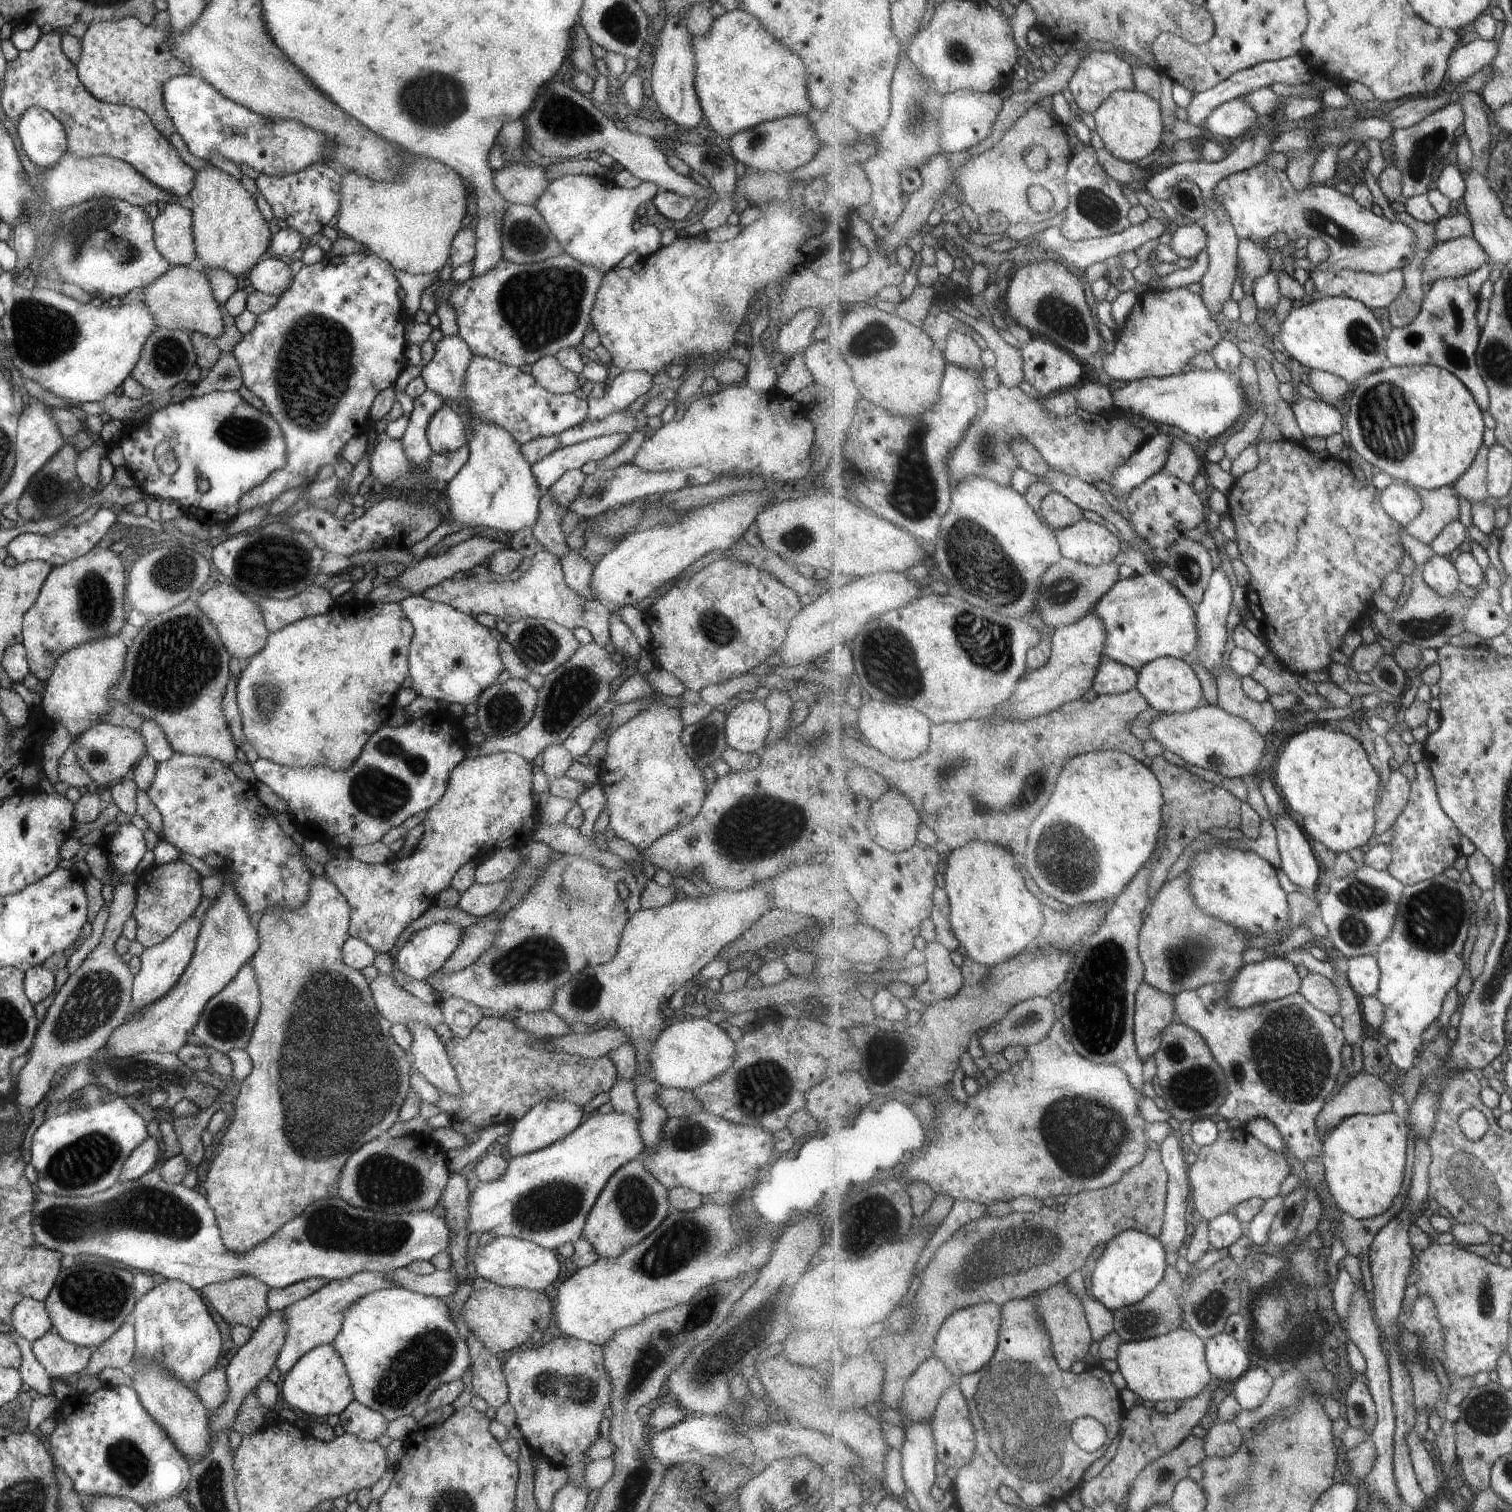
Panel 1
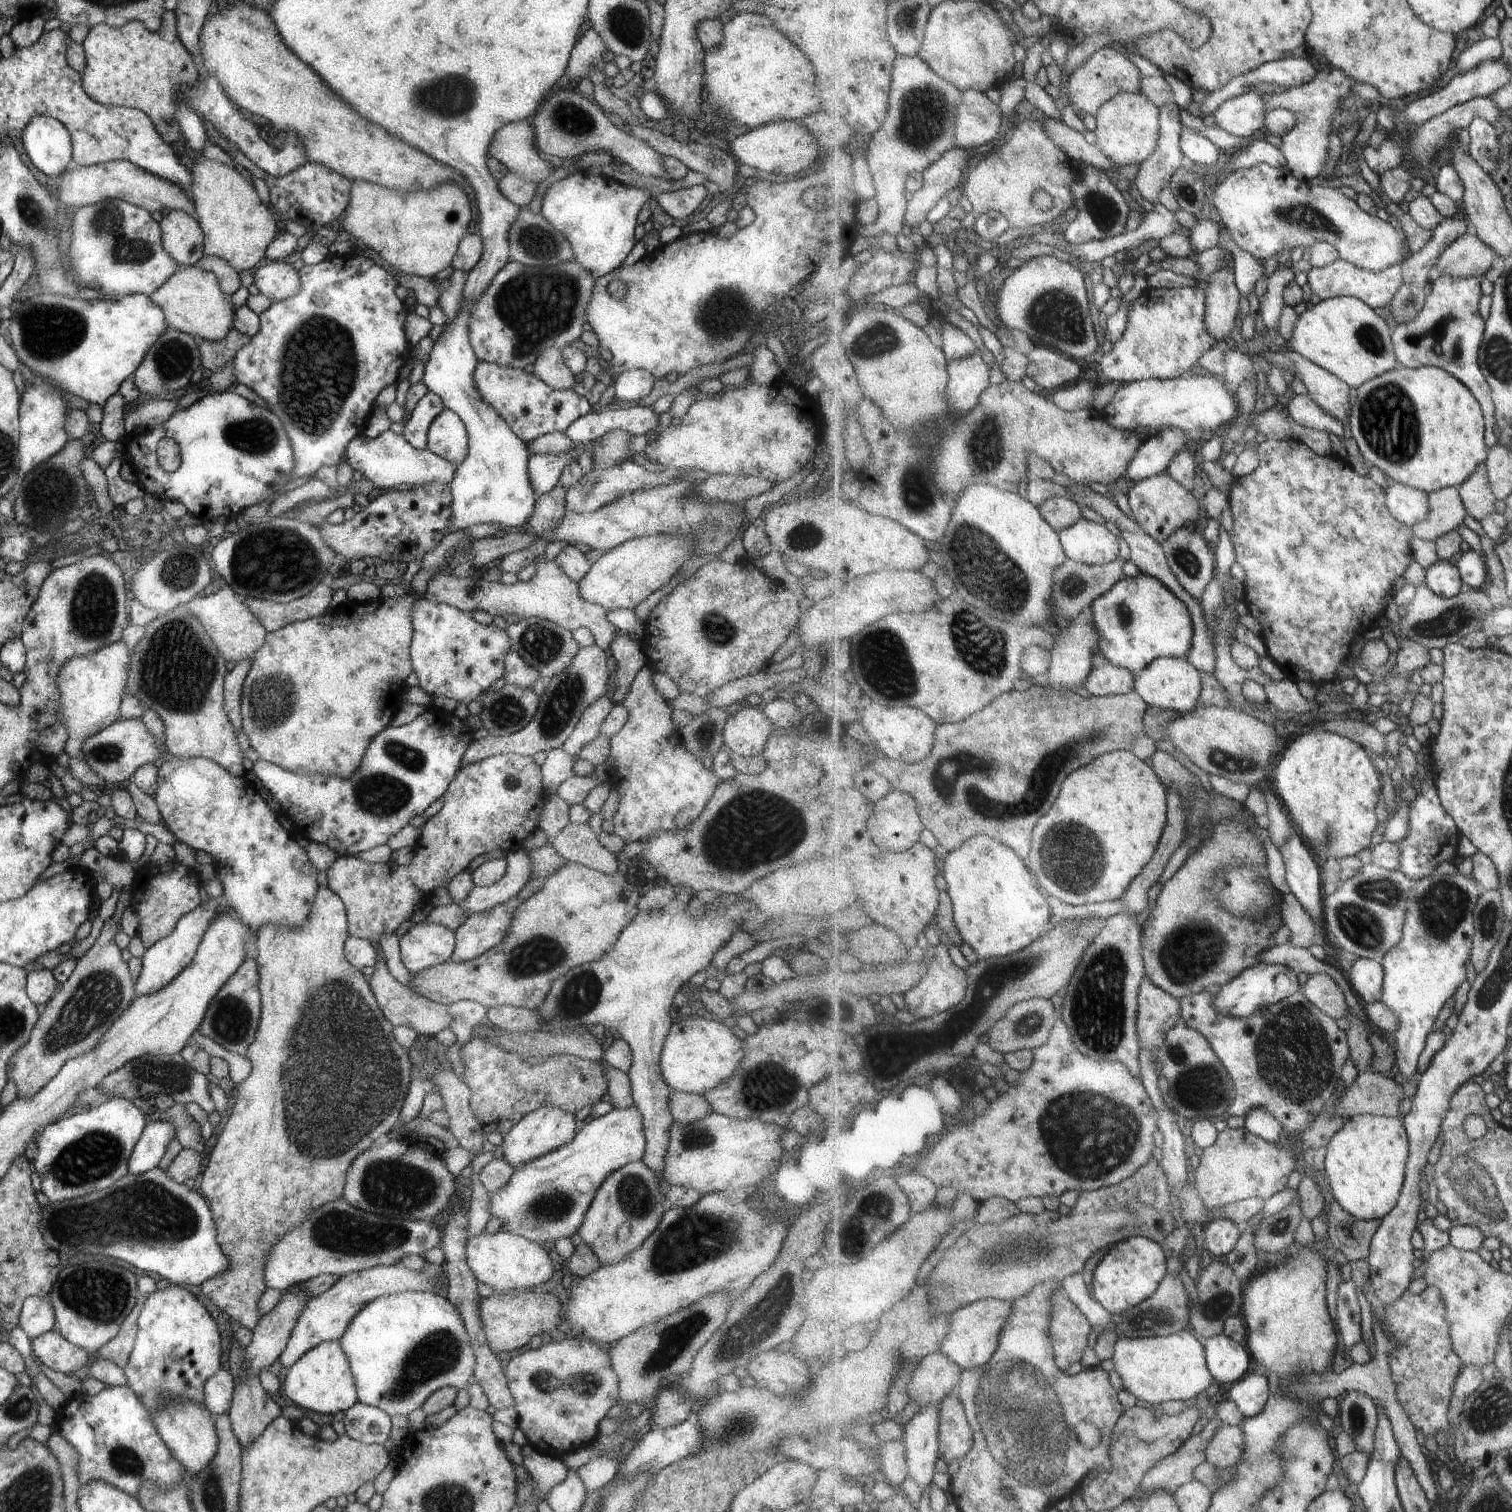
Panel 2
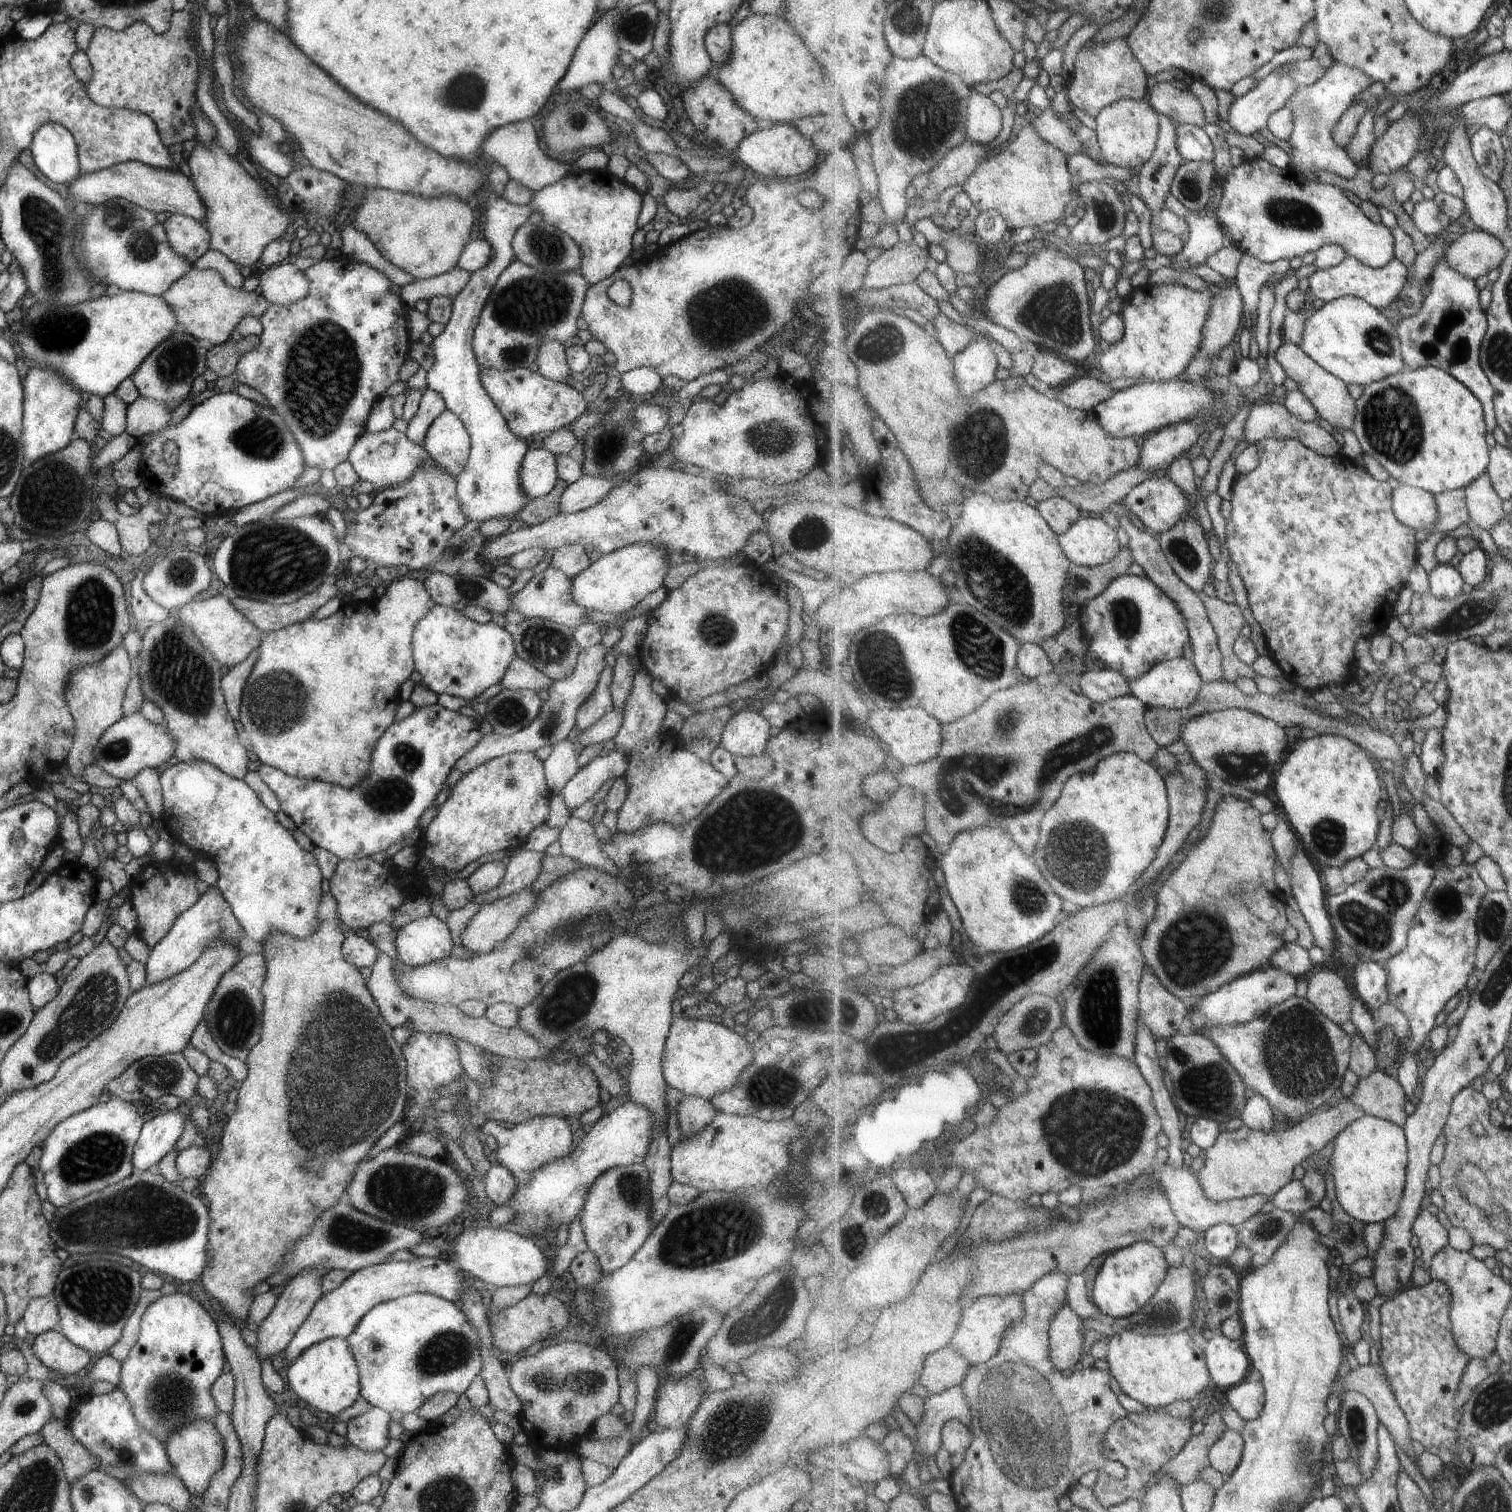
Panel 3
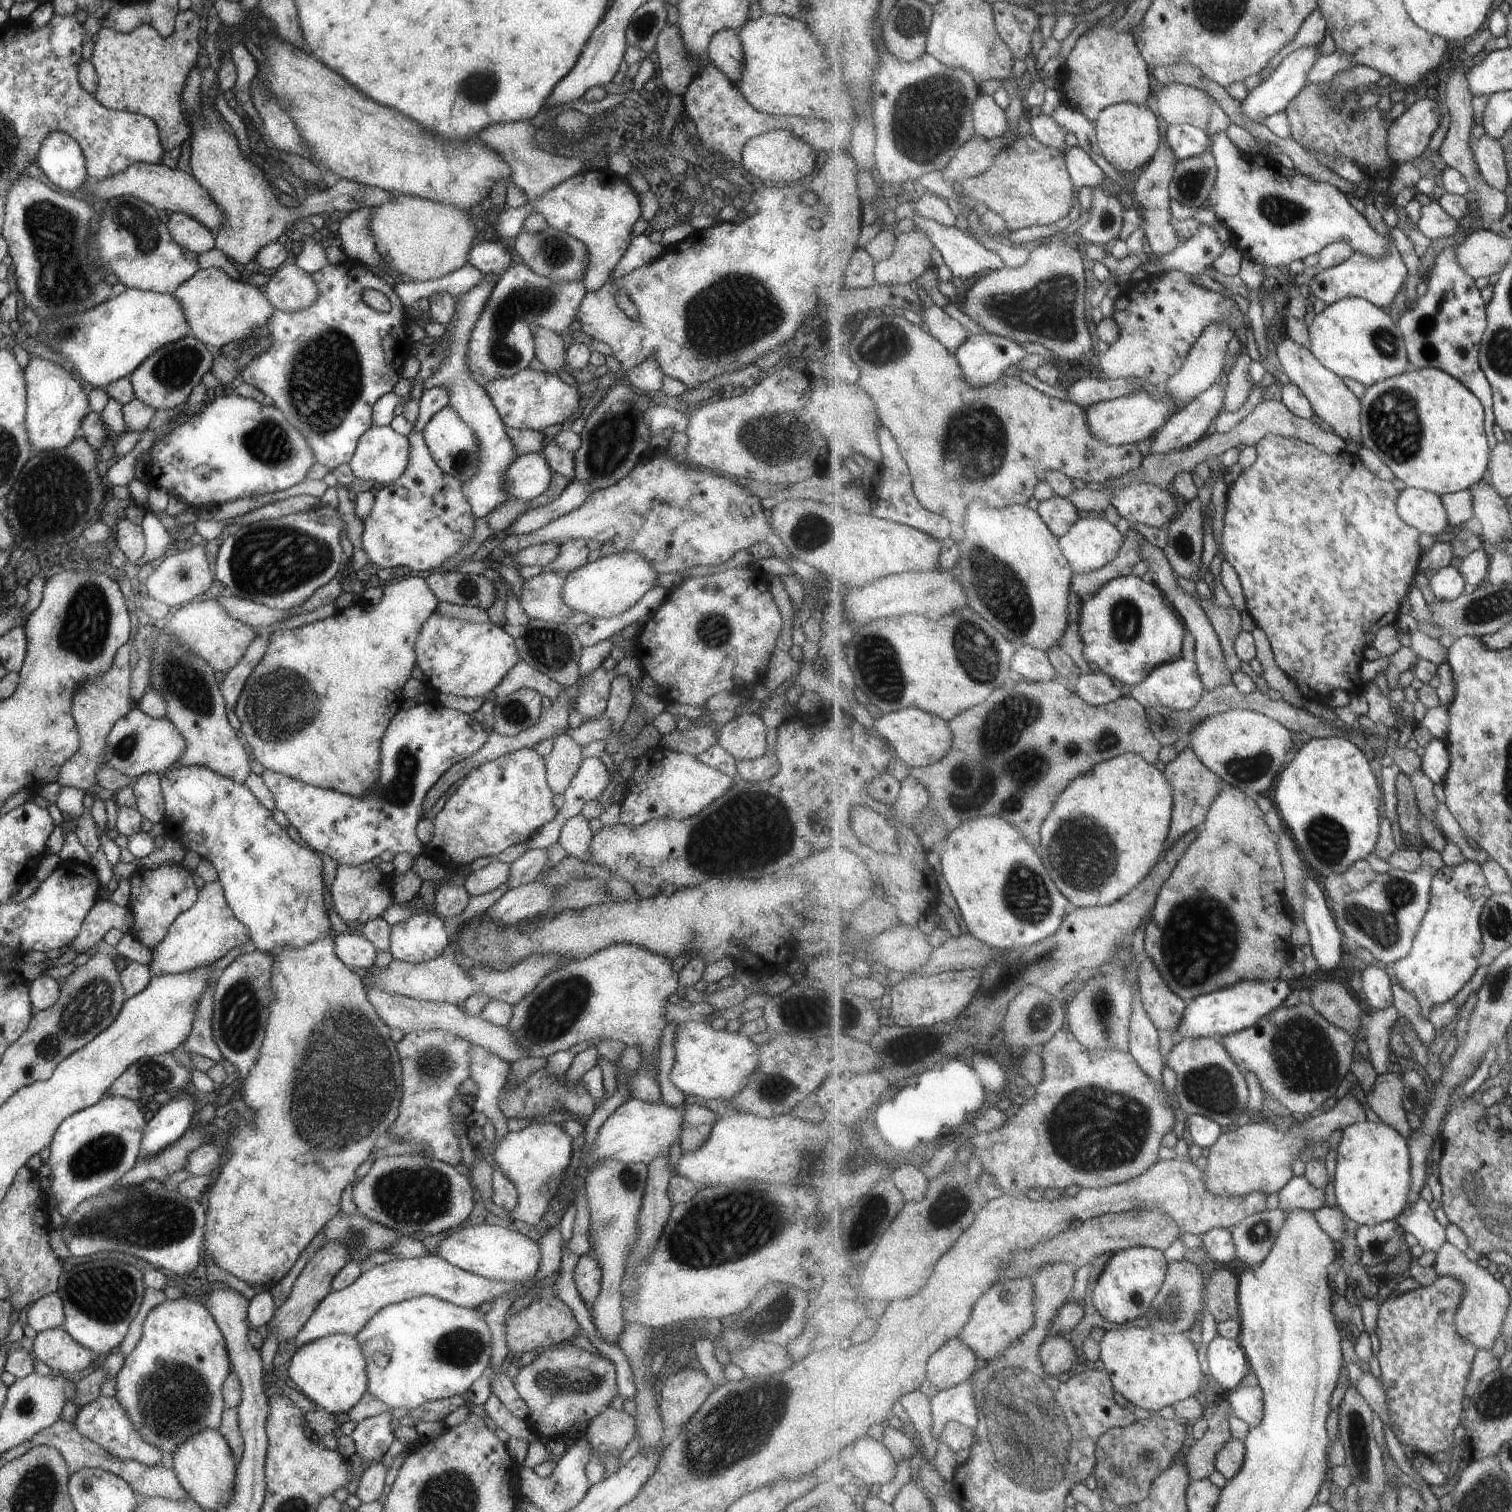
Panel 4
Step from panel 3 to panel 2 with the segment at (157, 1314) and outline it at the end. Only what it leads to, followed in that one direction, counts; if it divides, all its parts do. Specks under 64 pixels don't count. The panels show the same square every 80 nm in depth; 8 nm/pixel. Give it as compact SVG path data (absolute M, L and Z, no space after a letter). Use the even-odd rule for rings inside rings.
M170 1284L163 1290L147 1295L136 1318L136 1325L136 1337L127 1364L122 1368L126 1378L124 1385L138 1396L148 1414L153 1413L166 1399L186 1399L203 1404L203 1383L221 1366L219 1330L203 1305L183 1286Z

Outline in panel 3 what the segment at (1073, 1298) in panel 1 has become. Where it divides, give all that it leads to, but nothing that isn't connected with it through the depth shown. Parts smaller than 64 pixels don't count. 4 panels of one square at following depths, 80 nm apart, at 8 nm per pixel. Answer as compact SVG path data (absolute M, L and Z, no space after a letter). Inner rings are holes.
M1065 1305L1050 1329L1050 1359L1057 1370L1065 1372L1081 1360L1083 1349L1083 1319Z

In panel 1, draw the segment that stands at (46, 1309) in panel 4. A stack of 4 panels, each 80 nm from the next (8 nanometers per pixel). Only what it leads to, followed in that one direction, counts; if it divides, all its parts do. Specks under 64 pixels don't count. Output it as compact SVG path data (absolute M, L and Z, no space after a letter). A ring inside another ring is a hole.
M22 1298L11 1313L12 1330L30 1343L42 1334L52 1330L52 1324L43 1301Z

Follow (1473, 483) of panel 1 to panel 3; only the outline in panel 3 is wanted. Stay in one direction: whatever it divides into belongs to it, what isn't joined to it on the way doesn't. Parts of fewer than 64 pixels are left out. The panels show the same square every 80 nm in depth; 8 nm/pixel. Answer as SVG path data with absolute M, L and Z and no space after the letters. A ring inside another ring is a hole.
M1488 472L1464 489L1470 518L1483 530L1490 531L1496 524L1509 519Z

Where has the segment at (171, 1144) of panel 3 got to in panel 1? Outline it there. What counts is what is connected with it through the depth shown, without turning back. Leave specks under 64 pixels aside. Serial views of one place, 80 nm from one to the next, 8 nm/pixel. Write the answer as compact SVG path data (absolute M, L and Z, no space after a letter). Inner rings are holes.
M147 1135L123 1161L117 1181L128 1181L141 1176L151 1169L153 1164L161 1162L161 1159L158 1159L157 1156L159 1156L157 1141Z

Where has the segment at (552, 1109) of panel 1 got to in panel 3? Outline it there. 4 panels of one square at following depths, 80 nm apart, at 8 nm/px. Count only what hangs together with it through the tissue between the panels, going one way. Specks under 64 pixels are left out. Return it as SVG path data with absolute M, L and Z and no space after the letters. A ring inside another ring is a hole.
M557 1115L533 1117L522 1123L513 1124L511 1127L496 1124L494 1120L487 1120L480 1130L485 1135L492 1135L496 1140L496 1162L509 1169L518 1186L523 1186L529 1180L529 1174L550 1161L566 1157L571 1148L570 1119Z

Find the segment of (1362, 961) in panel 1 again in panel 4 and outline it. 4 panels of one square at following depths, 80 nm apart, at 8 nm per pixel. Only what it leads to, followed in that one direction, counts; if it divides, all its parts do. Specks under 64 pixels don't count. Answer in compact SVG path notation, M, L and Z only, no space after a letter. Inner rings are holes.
M1372 963L1361 972L1362 988L1360 996L1377 1011L1394 1006L1394 994L1389 980L1389 974L1385 972L1382 964Z

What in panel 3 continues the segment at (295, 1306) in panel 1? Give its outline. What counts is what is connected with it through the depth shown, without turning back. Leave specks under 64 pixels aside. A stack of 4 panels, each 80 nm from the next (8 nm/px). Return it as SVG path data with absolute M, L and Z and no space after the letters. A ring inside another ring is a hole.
M443 1256L437 1258L415 1257L411 1261L377 1263L357 1269L349 1275L336 1289L323 1293L301 1326L295 1331L293 1338L283 1350L284 1361L290 1363L297 1355L313 1343L326 1338L346 1339L361 1317L376 1304L413 1293L429 1293L446 1301L459 1301L462 1297L464 1276L455 1265Z

